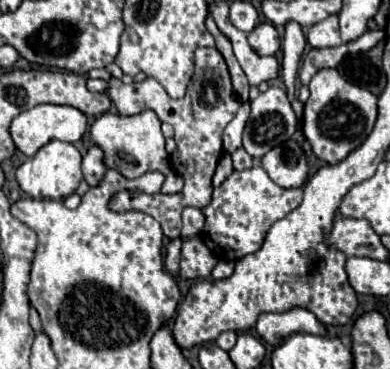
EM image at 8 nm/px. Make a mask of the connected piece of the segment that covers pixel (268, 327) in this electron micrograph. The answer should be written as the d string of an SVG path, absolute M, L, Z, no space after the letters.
M292 308L288 312L264 312L256 320L256 334L270 346L278 346L286 336L296 332L324 334L324 326L316 316L304 308Z

